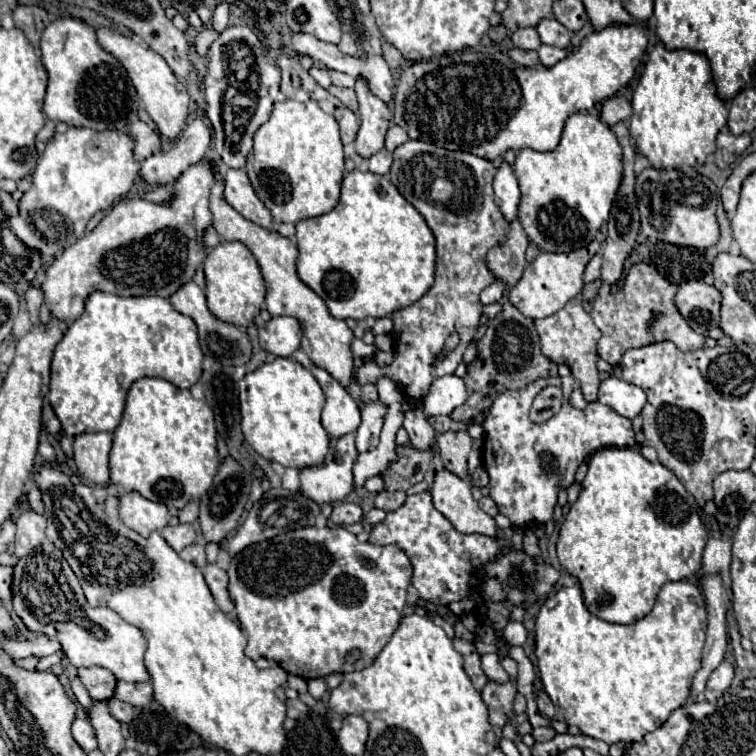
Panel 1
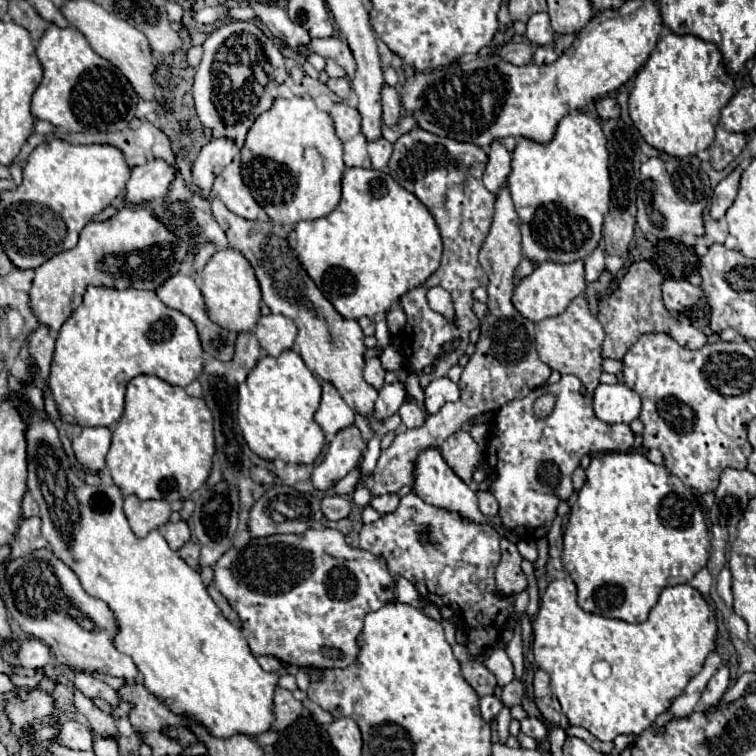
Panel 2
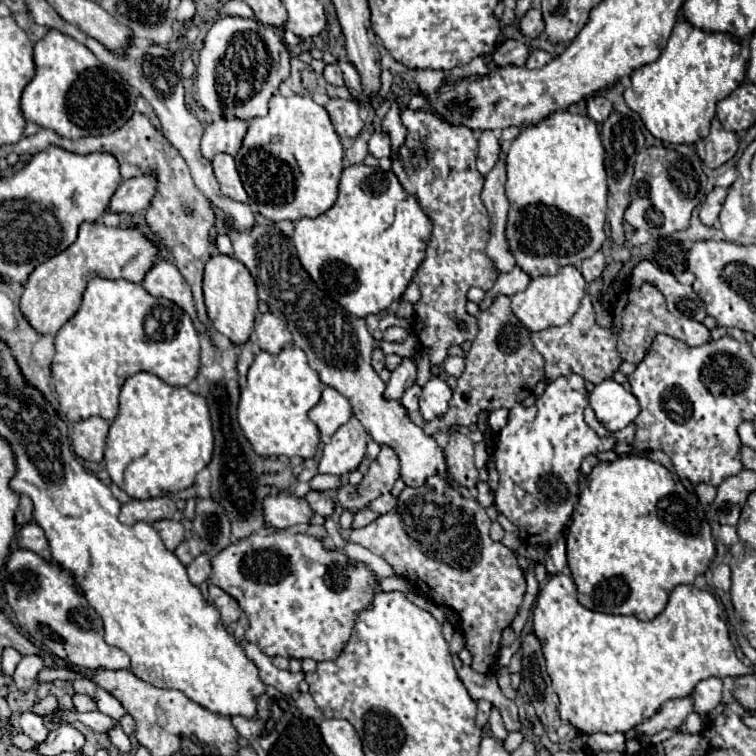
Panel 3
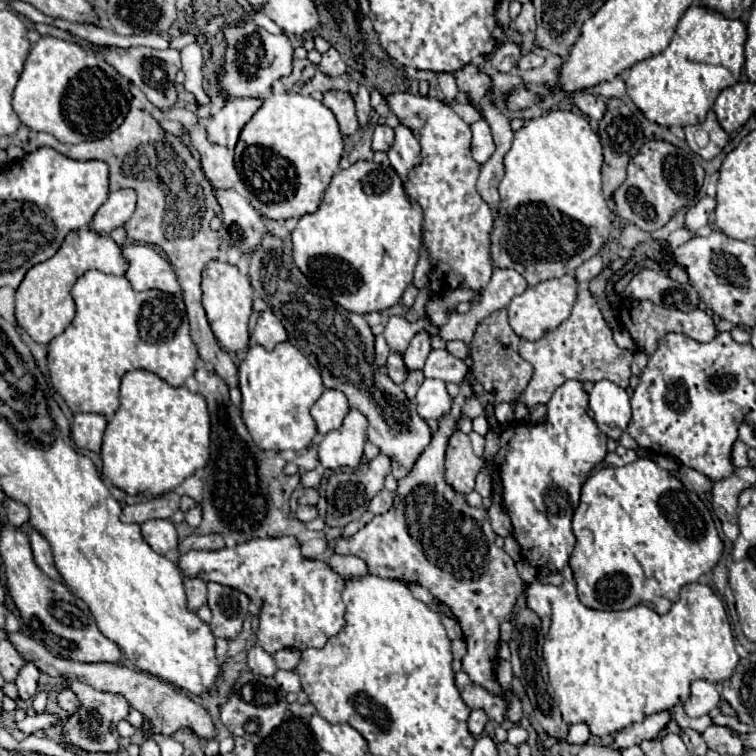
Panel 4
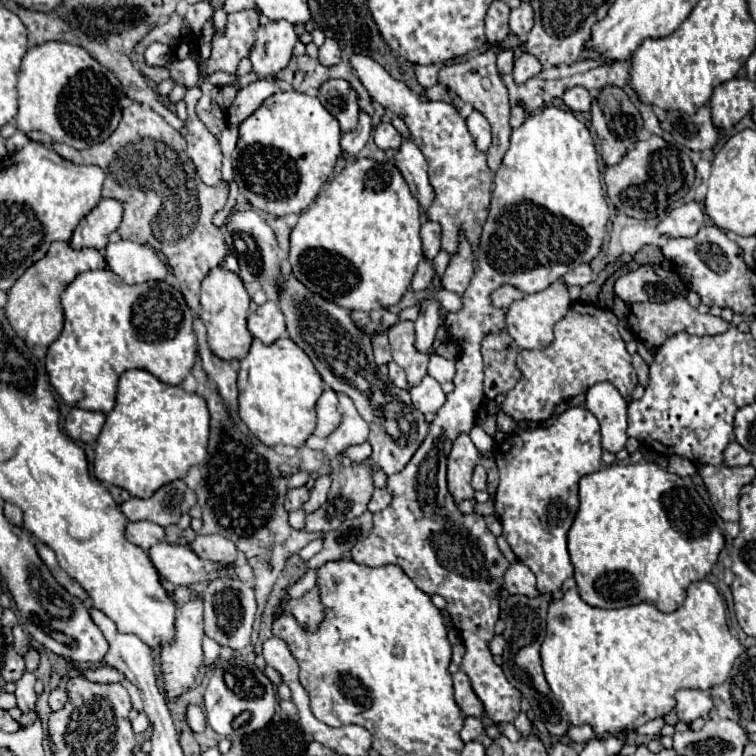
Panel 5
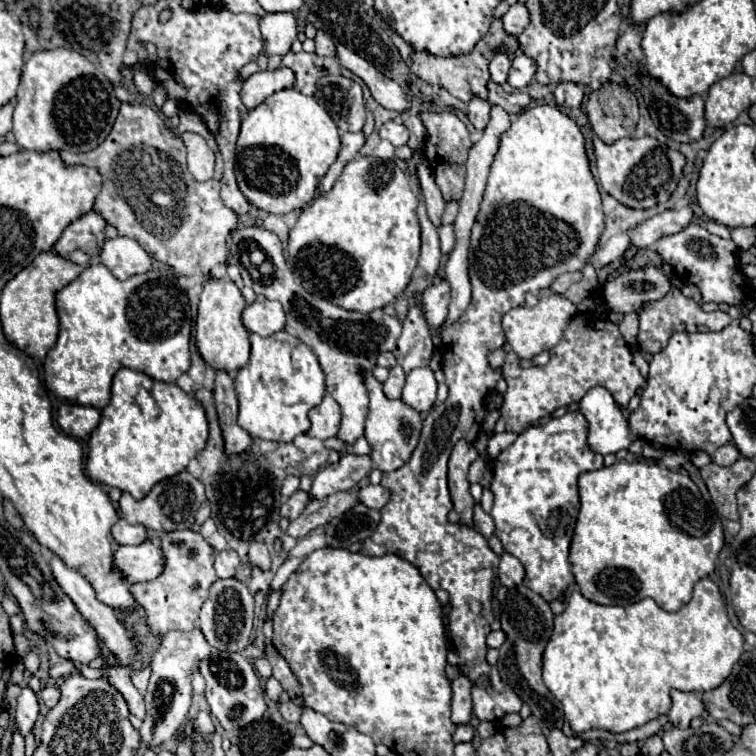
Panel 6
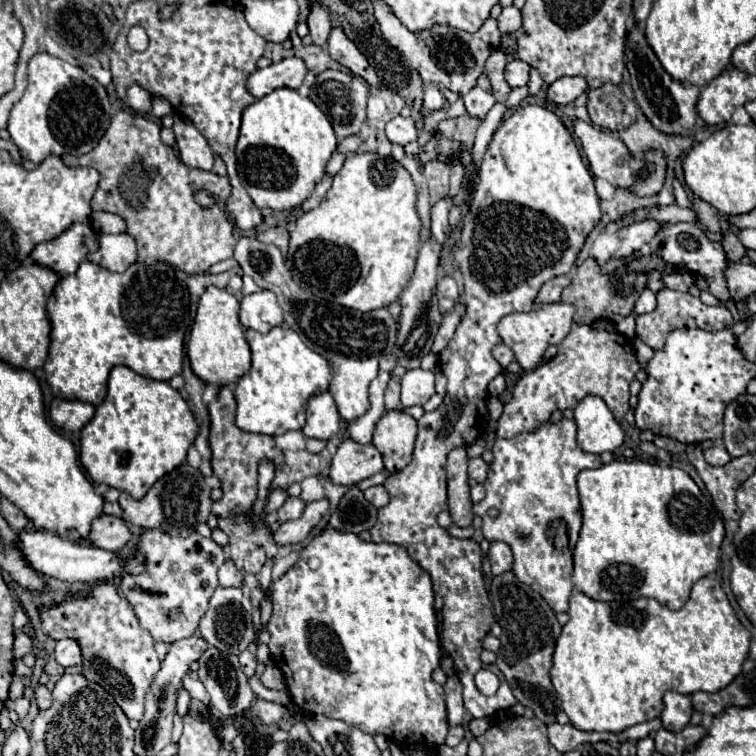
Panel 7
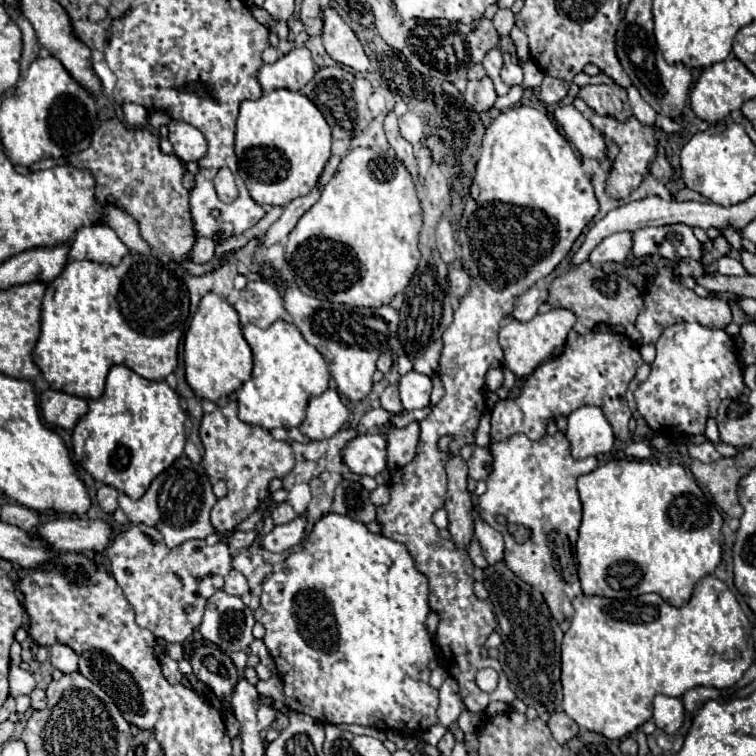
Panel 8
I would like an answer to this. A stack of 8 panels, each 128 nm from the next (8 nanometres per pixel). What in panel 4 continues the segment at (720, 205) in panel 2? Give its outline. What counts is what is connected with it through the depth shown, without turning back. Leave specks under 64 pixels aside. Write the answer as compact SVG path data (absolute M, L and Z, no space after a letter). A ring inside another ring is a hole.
M704 196L696 206L692 206L686 212L686 228L692 232L700 230L702 226L706 226L710 222L710 216L714 210L716 210L716 198Z

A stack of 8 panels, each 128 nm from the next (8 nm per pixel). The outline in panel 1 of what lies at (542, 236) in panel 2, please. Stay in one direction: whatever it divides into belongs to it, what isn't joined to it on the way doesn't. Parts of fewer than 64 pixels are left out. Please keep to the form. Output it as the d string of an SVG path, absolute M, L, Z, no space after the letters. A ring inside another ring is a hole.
M578 112L566 120L556 150L534 152L524 148L516 156L514 174L522 192L518 220L528 238L544 252L568 252L588 244L608 220L622 182L622 148L608 124Z

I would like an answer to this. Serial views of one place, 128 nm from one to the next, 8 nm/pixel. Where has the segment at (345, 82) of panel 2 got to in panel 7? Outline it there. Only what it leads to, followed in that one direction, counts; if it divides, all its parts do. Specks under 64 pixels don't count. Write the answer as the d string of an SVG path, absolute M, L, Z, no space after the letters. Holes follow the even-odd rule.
M310 10L308 28L310 28L310 36L316 46L328 44L328 36L332 32L332 26L330 26L330 16L326 10Z

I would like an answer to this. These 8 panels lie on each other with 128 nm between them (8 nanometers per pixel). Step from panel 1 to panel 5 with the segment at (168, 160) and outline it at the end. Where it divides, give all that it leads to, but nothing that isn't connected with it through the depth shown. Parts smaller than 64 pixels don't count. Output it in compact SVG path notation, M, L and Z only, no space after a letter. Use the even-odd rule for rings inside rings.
M114 198L100 200L100 204L80 220L76 232L72 234L70 244L74 248L84 248L84 246L96 250L106 248L110 232L114 232L122 222L122 214L124 214L124 204L120 200Z

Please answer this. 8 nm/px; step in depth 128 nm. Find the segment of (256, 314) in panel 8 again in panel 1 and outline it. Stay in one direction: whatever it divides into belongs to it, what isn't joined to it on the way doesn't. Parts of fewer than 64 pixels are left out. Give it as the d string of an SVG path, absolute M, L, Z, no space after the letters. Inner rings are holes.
M278 316L260 328L258 338L260 338L260 346L266 352L274 356L290 356L294 350L300 348L302 328L296 318Z

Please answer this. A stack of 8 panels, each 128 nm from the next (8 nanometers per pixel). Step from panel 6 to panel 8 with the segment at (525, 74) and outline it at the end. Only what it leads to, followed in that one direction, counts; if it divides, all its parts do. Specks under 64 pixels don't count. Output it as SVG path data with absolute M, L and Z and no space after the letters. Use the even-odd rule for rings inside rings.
M516 62L502 66L502 80L504 80L508 86L522 84L522 76L524 76L524 70L522 70L522 66L516 64Z

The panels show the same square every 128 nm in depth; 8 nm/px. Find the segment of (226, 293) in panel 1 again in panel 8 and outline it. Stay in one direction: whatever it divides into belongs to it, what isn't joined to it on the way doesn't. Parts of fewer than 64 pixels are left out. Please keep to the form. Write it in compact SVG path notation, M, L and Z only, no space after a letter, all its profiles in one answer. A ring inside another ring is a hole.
M208 292L192 318L192 324L184 338L184 364L186 364L186 380L200 398L208 398L218 402L222 396L230 396L236 392L248 376L252 376L252 350L242 336L242 328L238 322L238 312L226 298Z

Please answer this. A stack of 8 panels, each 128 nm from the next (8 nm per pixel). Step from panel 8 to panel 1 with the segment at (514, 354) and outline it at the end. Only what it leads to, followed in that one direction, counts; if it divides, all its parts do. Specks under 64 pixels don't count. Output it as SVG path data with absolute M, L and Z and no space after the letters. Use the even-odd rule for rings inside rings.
M592 240L590 244L570 250L570 252L542 252L534 262L530 262L522 274L522 278L510 288L510 304L514 304L528 318L546 318L558 312L568 300L580 294L582 290L582 274L590 258L602 248L600 240Z

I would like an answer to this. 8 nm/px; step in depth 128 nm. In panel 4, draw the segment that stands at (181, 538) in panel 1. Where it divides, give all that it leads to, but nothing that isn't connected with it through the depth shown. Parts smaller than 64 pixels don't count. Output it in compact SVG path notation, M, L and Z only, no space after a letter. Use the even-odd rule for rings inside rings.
M148 520L142 526L144 540L160 554L168 554L178 546L176 526L170 520Z

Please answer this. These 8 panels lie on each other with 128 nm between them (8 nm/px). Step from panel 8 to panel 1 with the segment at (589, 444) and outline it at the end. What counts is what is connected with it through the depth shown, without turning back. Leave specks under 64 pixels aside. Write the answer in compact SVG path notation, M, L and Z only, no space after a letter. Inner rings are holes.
M610 376L600 384L598 400L602 404L608 404L620 416L634 418L640 414L642 406L646 404L646 392L622 378Z

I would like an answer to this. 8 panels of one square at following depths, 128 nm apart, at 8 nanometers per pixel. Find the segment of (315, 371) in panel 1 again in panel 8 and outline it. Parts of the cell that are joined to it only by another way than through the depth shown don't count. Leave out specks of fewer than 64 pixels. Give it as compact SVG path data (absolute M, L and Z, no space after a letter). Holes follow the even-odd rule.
M326 390L308 402L306 420L300 424L300 432L310 440L326 440L334 436L346 424L346 420L346 402L336 390Z

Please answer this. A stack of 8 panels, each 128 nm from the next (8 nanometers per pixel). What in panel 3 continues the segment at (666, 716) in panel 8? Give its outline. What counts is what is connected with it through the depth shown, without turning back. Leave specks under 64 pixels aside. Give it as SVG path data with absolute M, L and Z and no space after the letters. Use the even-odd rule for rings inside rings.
M712 676L712 678L698 682L698 686L692 692L694 710L700 712L700 714L714 710L722 700L722 686L724 686L724 682L718 676Z

